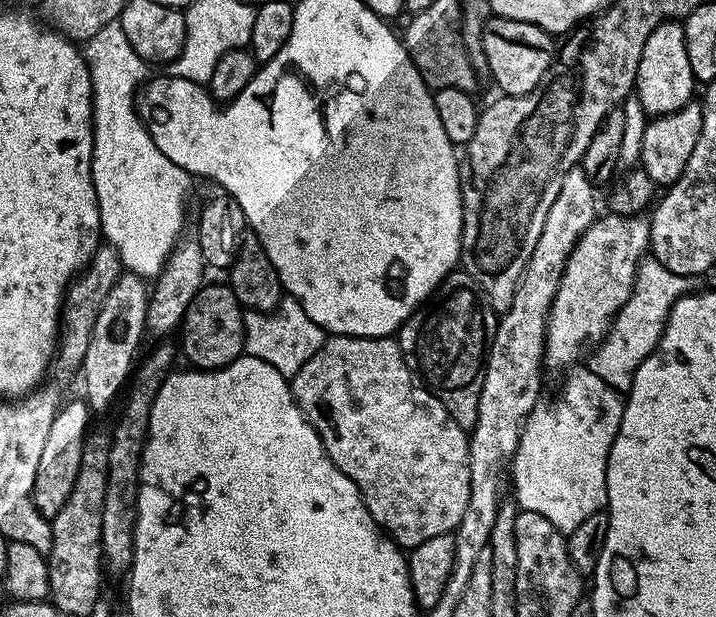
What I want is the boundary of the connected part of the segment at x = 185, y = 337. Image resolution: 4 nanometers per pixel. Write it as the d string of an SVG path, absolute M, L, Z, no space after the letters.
M205 283L204 287L194 294L190 306L184 315L184 322L178 329L178 348L196 370L225 368L230 362L245 355L244 318L245 309L240 307L234 290L227 283Z

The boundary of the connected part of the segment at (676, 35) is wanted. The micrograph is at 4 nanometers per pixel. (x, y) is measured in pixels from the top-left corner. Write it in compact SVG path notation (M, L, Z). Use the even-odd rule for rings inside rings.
M669 22L660 24L646 38L646 46L642 46L642 58L638 62L638 74L636 75L636 86L634 94L642 102L644 111L649 117L665 116L671 112L678 111L682 106L686 106L692 99L692 91L698 88L698 81L690 70L690 57L686 55L686 34L684 33L683 23Z

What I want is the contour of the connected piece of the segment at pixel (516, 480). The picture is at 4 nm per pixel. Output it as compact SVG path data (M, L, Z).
M576 366L567 373L564 385L560 388L557 400L541 402L526 418L518 450L510 465L510 484L516 487L514 500L525 512L542 514L552 525L565 534L578 530L590 514L605 511L608 495L606 494L606 466L618 426L622 422L624 400L621 393L611 388L598 374L586 366Z

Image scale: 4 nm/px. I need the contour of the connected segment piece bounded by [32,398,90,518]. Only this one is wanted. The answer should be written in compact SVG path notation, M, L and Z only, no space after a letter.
M77 398L63 405L50 425L50 434L46 438L46 447L42 449L42 458L38 461L38 474L34 474L34 506L42 515L49 518L56 516L62 506L66 506L66 498L70 498L70 490L74 490L74 478L78 478L78 466L82 466L82 450L89 435L88 416L90 409L83 399Z

